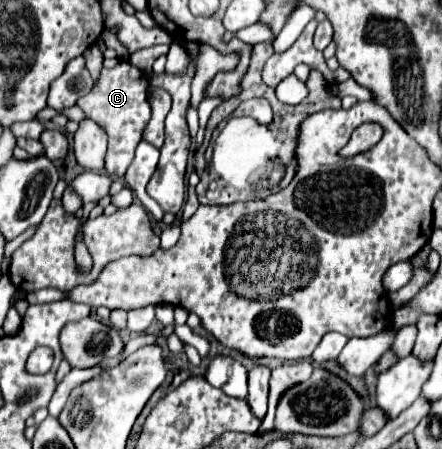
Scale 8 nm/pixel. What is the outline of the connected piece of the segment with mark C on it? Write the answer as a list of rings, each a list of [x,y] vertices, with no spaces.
[[[129,60],[119,62],[115,68],[103,68],[97,86],[83,98],[79,98],[77,106],[93,118],[109,136],[109,148],[105,158],[105,170],[109,176],[123,178],[129,164],[133,162],[133,154],[137,144],[141,142],[143,130],[151,118],[151,106],[147,100],[147,76],[135,68]]]

